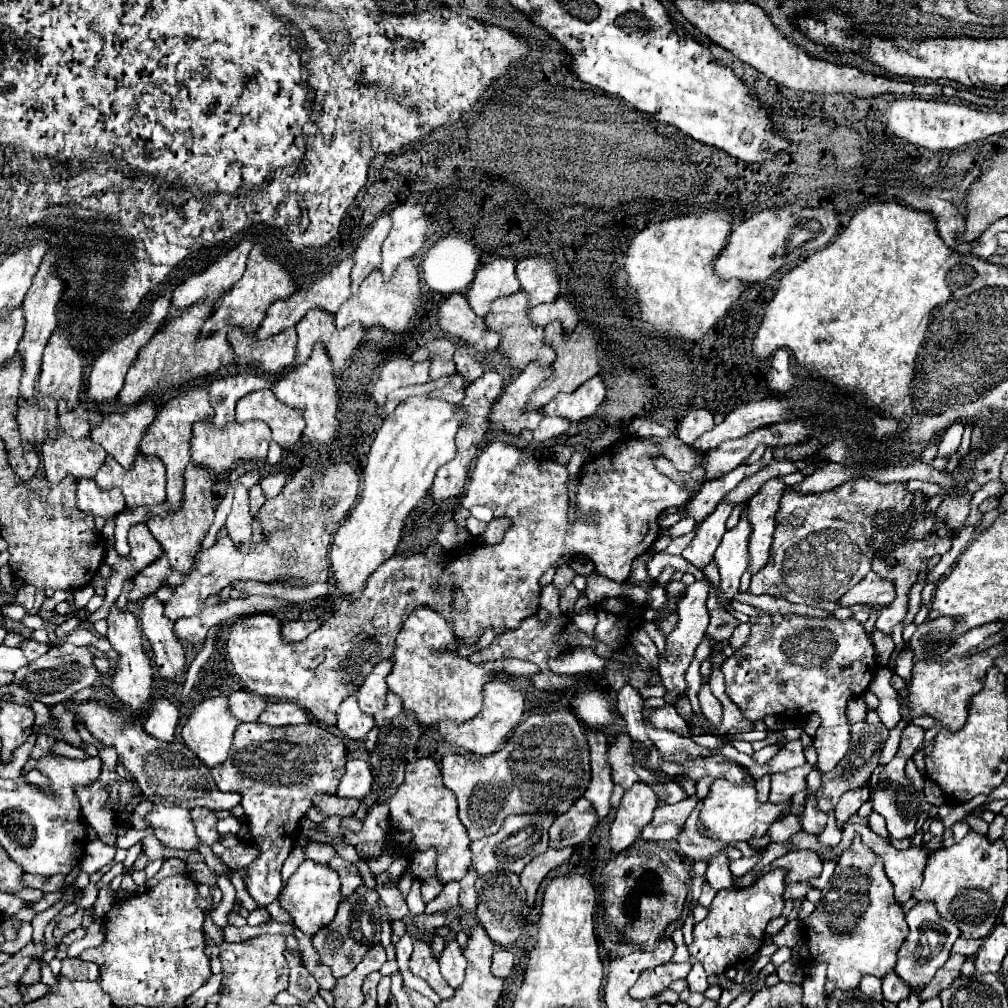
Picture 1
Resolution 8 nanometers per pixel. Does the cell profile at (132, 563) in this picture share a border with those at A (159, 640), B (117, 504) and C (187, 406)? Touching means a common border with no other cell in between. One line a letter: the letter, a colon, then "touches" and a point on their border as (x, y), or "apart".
A: apart
B: apart
C: touches (127, 538)

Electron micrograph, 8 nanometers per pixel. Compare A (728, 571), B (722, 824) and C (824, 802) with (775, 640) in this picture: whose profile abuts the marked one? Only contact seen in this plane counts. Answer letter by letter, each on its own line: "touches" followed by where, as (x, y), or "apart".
A: apart
B: apart
C: touches (844, 755)

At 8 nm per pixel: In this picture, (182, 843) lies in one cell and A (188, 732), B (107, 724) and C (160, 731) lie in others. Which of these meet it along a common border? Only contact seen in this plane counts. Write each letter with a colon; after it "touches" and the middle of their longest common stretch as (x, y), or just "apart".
A: apart
B: touches (172, 806)
C: apart

